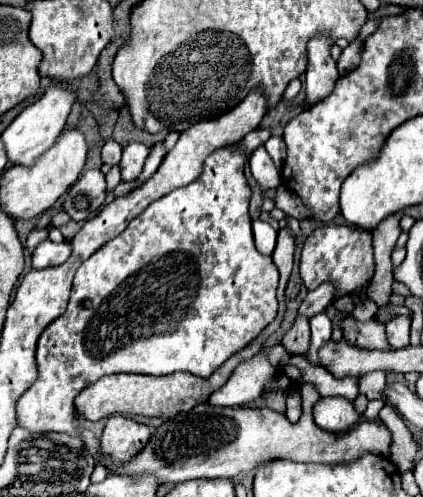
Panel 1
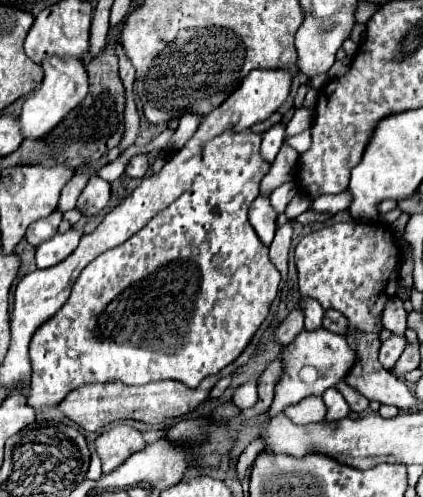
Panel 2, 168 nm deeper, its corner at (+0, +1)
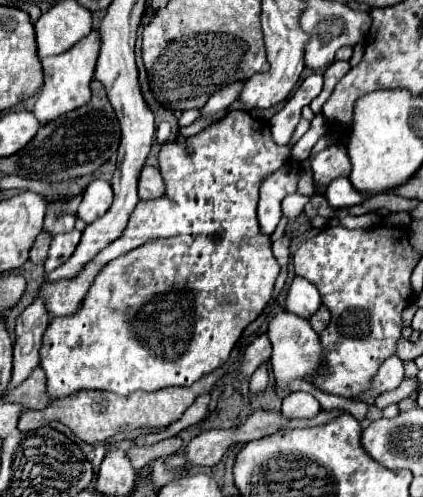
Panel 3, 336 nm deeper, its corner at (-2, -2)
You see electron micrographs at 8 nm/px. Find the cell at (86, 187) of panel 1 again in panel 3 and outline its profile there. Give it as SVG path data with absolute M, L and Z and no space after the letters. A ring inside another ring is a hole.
M94 179L82 195L78 217L84 219L86 223L92 223L98 217L102 217L110 205L112 205L112 187L110 187L110 183L102 181L102 179Z

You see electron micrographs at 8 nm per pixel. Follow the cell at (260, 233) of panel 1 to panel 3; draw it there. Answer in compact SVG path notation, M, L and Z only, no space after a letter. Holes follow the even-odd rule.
M288 161L282 169L272 173L272 177L266 177L260 185L260 201L258 201L258 223L260 231L264 235L272 235L282 211L280 203L288 193L296 191L298 183L298 161Z

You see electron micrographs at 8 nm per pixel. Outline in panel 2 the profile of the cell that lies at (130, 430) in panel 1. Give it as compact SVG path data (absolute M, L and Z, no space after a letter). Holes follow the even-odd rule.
M116 424L96 438L96 452L102 460L102 472L108 474L120 466L130 454L144 450L146 442L138 430L126 424Z

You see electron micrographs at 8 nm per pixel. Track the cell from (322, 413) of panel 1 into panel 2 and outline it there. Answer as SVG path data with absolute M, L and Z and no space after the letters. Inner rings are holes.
M310 396L302 398L302 402L291 405L284 410L284 414L298 424L312 424L312 422L322 422L326 416L326 406L320 396Z

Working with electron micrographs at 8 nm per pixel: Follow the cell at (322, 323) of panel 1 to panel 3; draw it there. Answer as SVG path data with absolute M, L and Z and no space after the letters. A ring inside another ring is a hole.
M296 277L290 285L288 297L286 297L286 311L302 317L302 319L310 319L322 305L322 297L318 293L318 289L308 283L302 277Z

